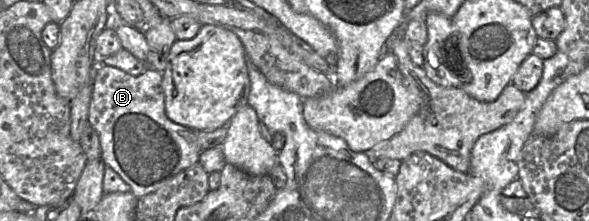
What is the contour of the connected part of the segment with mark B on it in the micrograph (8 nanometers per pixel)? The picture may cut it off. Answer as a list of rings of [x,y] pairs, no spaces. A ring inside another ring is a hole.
[[[97,64],[89,124],[99,136],[101,159],[121,176],[137,198],[156,191],[200,159],[201,150],[196,145],[196,132],[200,130],[190,129],[167,117],[163,73],[151,68],[133,76],[117,67]]]

